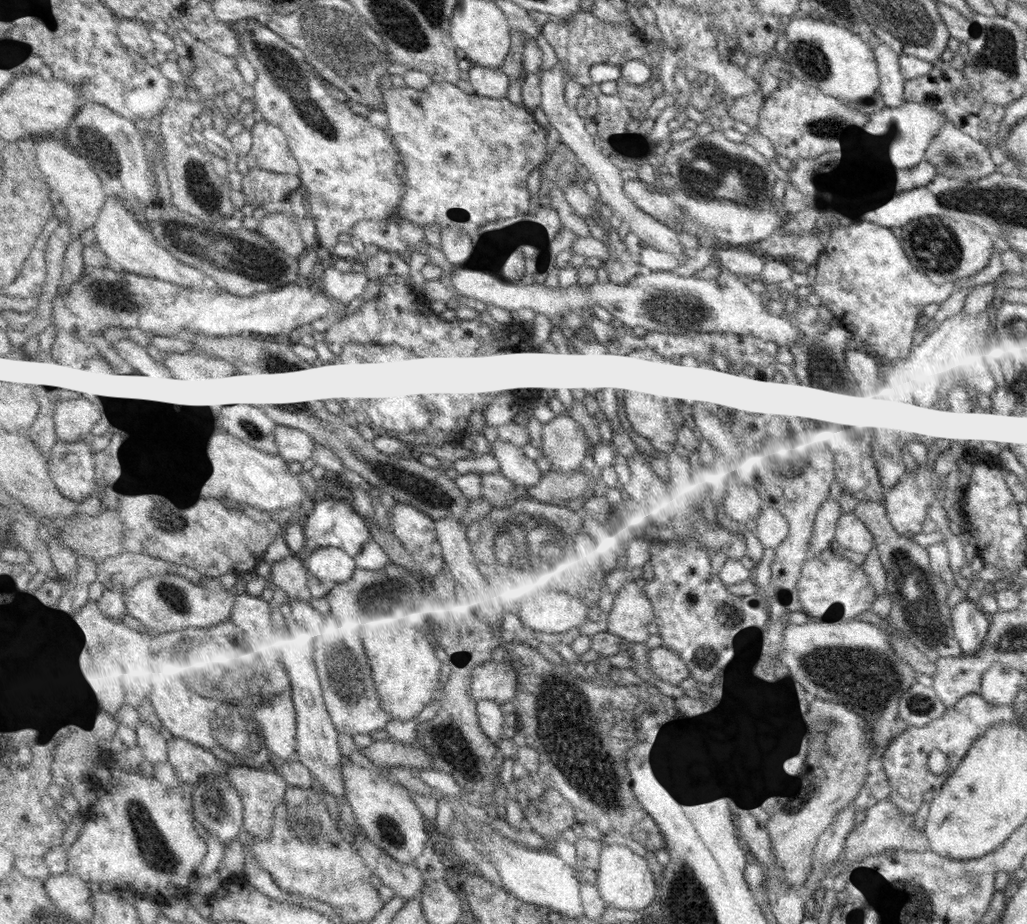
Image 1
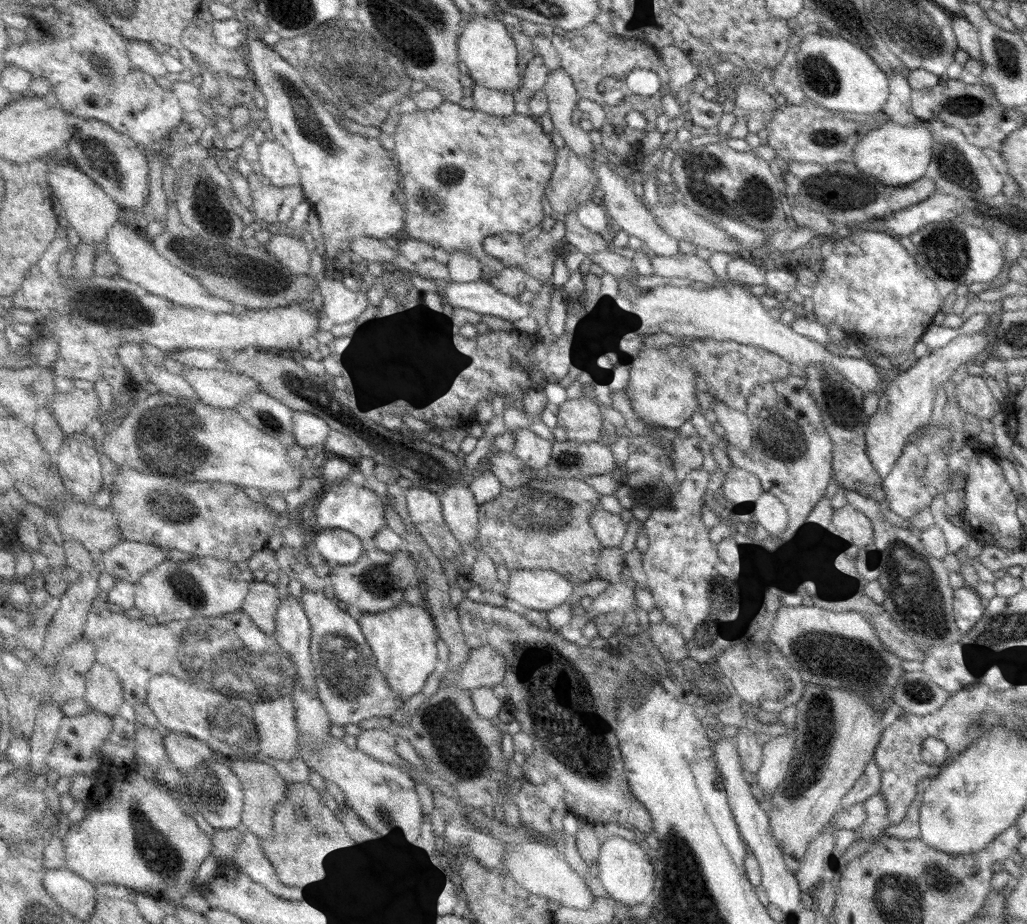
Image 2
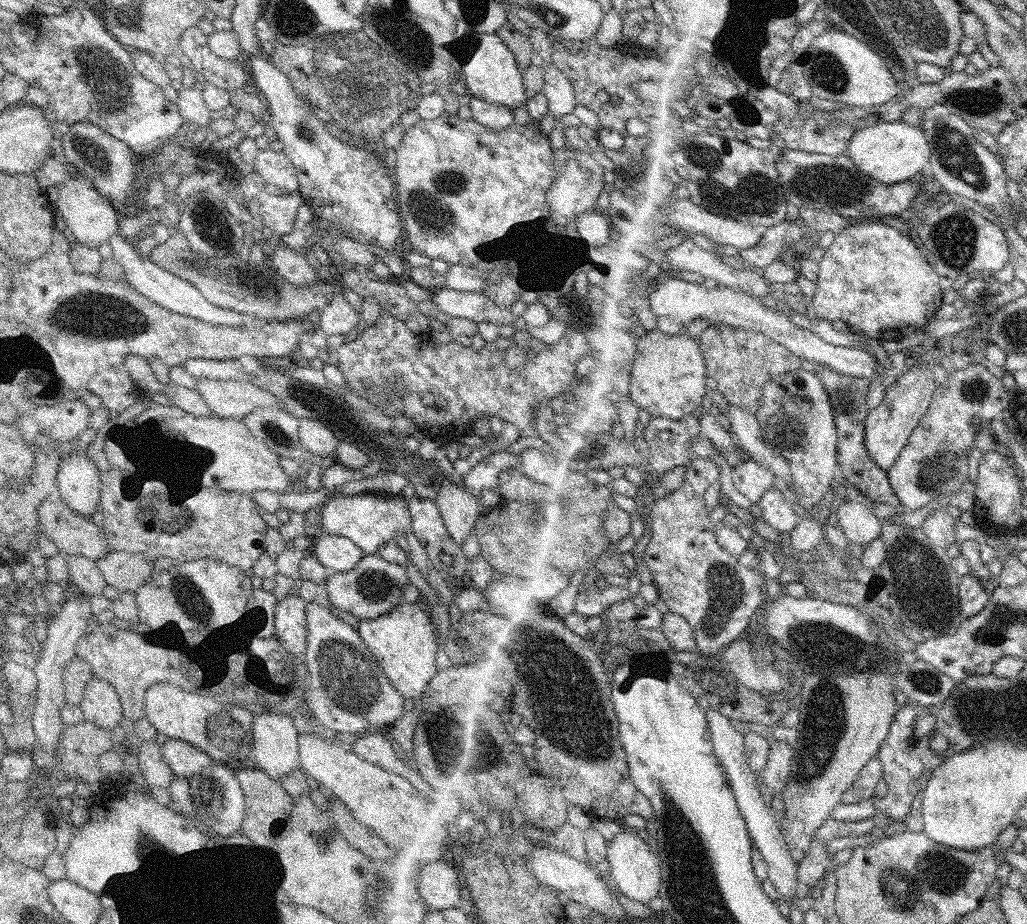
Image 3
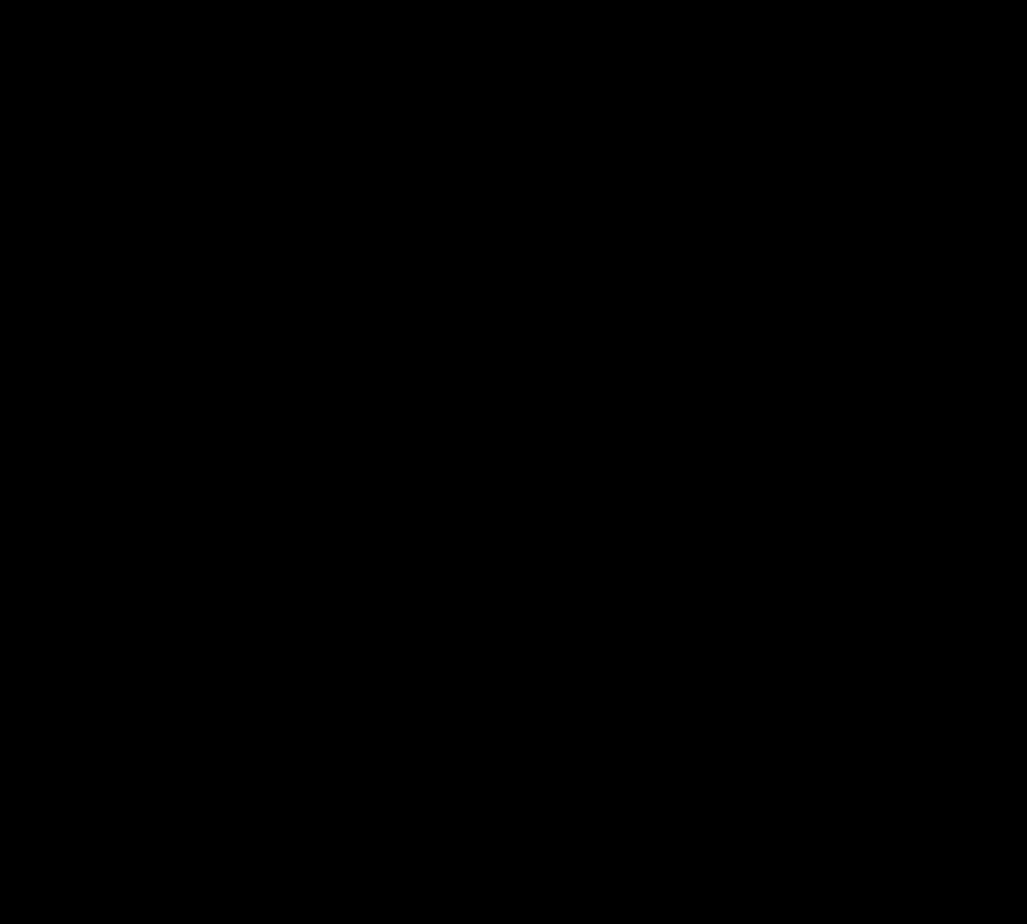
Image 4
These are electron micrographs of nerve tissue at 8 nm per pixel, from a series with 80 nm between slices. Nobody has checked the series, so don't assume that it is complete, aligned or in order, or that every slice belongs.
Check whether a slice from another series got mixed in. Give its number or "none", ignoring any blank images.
none

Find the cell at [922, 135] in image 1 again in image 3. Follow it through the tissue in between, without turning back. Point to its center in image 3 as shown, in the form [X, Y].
[889, 153]

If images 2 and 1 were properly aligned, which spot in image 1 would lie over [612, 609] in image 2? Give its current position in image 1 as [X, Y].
[617, 633]

